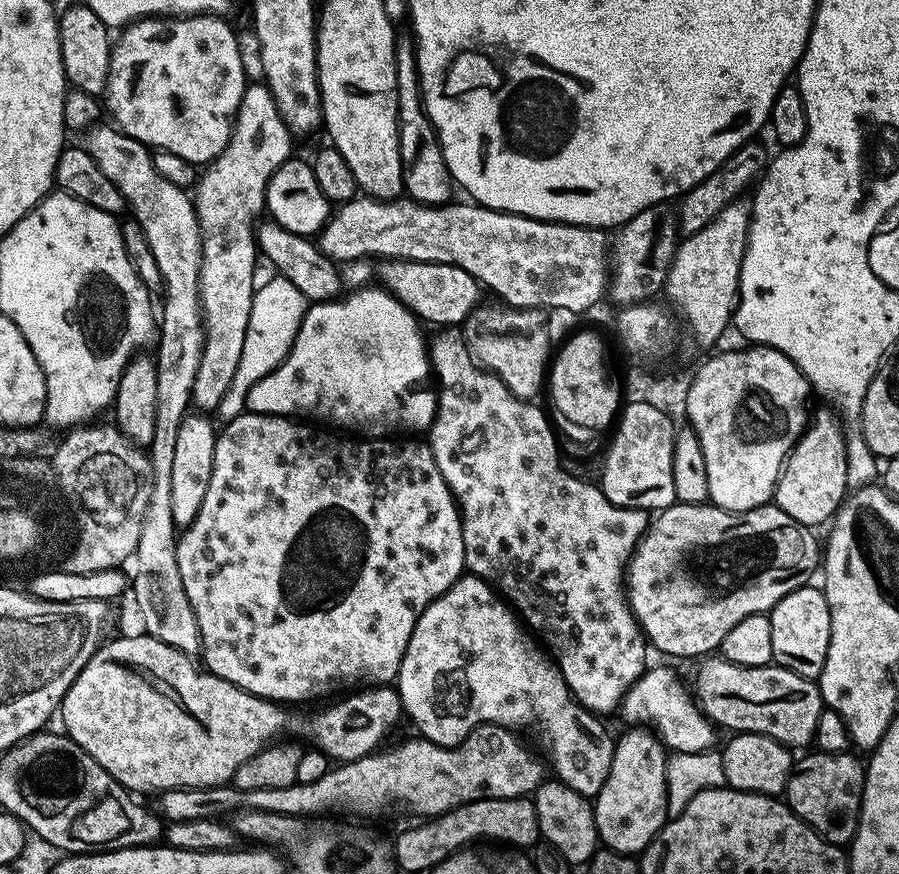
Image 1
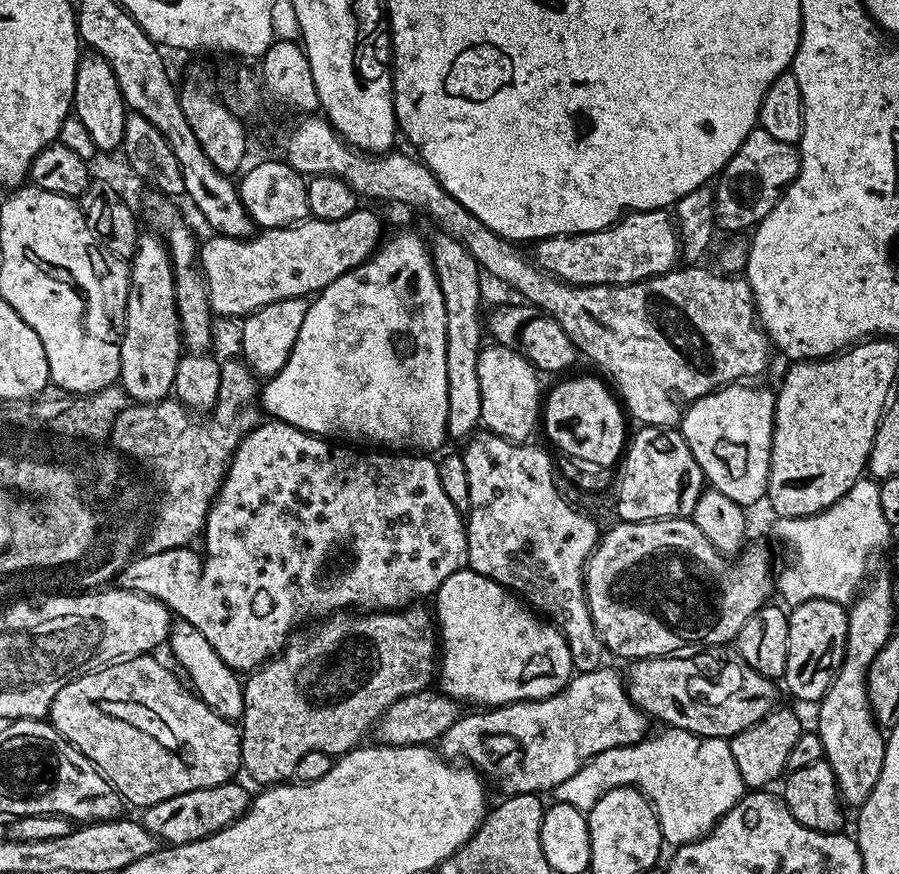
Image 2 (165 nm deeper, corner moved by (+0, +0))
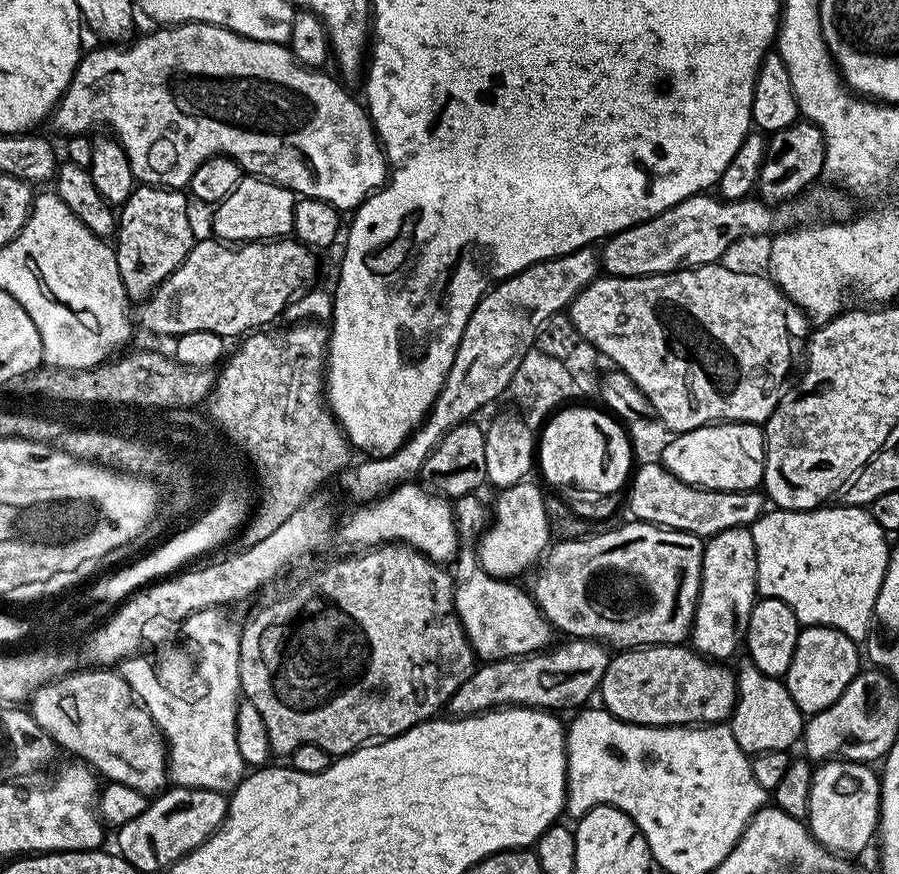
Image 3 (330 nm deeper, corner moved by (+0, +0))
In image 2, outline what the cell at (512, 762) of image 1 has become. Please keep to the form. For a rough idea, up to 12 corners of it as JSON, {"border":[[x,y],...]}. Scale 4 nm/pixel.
{"border":[[612,668],[461,714],[438,741],[508,794],[649,735]]}

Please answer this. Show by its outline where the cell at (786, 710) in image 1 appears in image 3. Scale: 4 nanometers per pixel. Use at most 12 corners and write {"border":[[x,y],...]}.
{"border":[[688,646],[609,659],[599,703],[631,724],[727,721],[737,673]]}

